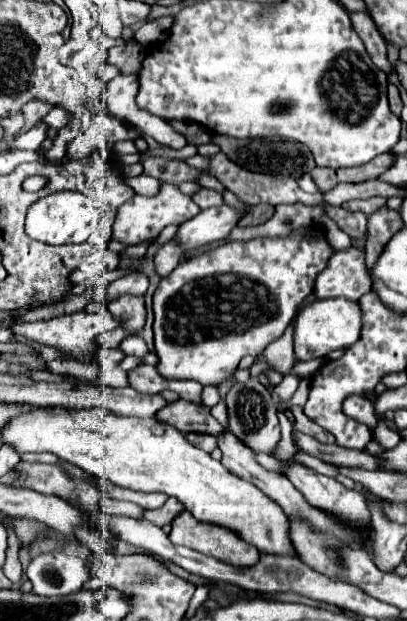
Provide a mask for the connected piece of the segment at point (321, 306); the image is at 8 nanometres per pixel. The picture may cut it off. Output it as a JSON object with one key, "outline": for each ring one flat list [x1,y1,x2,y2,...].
{"outline":[[324,299,308,303,292,321,294,327,294,353,298,361,312,361,326,357,336,349,350,347,360,337,360,307,348,299]]}

